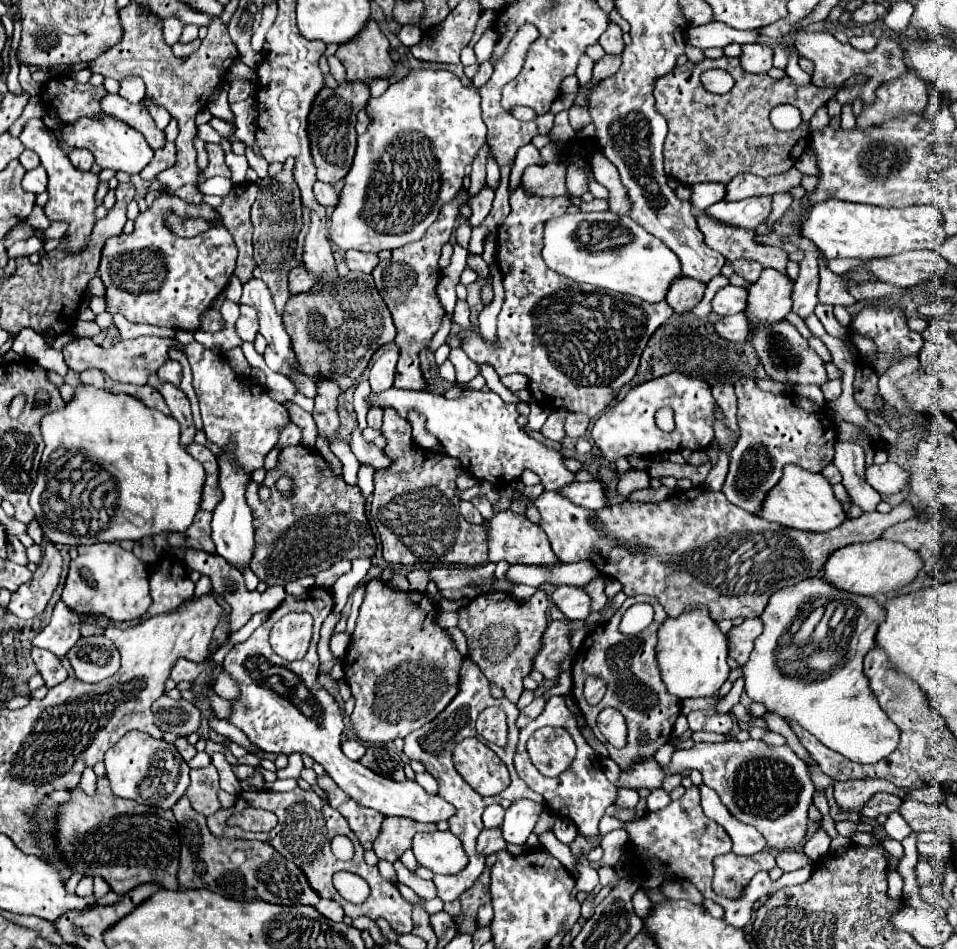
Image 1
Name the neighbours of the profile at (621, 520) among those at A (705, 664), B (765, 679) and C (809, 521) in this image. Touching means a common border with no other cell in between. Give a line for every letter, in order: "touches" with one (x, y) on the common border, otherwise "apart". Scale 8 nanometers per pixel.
A: touches (696, 608)
B: touches (781, 589)
C: touches (800, 529)

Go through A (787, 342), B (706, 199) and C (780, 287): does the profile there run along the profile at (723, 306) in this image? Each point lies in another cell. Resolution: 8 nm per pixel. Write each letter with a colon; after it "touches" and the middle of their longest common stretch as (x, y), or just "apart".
A: apart
B: apart
C: touches (746, 301)

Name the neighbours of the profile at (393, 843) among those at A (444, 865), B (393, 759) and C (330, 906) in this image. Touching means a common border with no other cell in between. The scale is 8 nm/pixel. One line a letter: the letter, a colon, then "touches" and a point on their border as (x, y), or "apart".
A: touches (421, 832)
B: apart
C: apart

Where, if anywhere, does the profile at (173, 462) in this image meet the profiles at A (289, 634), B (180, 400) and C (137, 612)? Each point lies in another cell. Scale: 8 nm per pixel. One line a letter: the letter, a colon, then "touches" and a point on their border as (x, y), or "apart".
A: apart
B: touches (179, 430)
C: touches (97, 543)

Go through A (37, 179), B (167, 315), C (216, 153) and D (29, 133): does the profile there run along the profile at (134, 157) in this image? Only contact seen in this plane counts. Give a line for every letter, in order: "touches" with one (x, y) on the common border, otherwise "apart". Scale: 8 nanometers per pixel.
A: apart
B: apart
C: apart
D: touches (48, 126)

